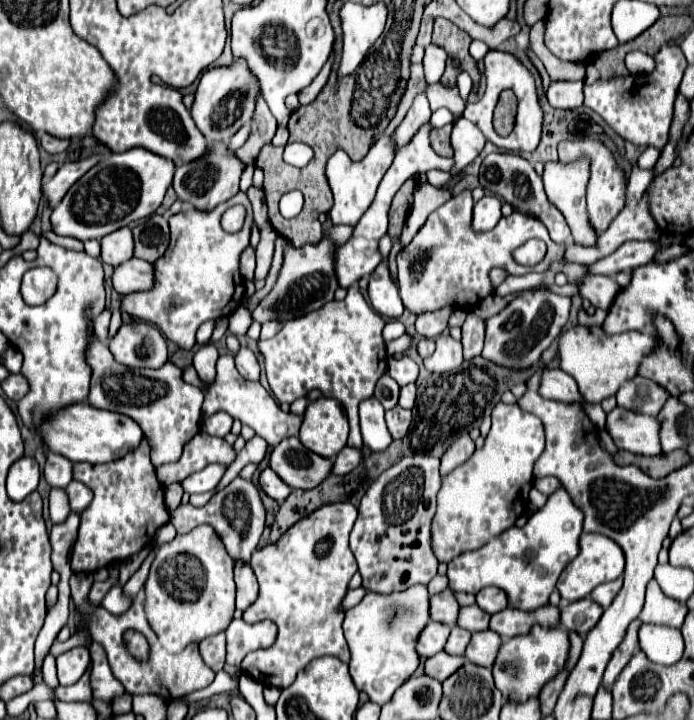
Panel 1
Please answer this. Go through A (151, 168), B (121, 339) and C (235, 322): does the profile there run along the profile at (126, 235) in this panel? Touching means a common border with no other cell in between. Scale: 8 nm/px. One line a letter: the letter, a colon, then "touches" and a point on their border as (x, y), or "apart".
A: touches (114, 231)
B: apart
C: apart

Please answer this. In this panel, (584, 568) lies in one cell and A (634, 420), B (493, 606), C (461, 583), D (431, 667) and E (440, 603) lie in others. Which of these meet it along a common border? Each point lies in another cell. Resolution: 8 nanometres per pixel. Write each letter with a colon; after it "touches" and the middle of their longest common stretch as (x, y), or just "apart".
A: apart
B: apart
C: touches (571, 561)
D: apart
E: apart

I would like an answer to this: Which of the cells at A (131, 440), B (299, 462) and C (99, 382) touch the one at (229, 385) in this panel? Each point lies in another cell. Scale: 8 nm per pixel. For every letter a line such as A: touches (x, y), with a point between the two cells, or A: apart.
A: apart
B: touches (285, 438)
C: touches (202, 404)

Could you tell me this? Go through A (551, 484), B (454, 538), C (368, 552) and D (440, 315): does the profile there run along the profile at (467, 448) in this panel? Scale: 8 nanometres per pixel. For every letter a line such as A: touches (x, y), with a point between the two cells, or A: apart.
A: apart
B: touches (460, 465)
C: touches (439, 468)
D: apart

